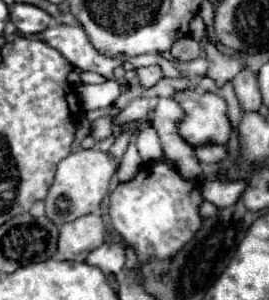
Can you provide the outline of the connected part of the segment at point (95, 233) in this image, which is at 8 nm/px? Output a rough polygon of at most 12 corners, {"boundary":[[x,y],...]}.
{"boundary":[[97,212],[67,222],[57,258],[83,262],[105,242]]}

